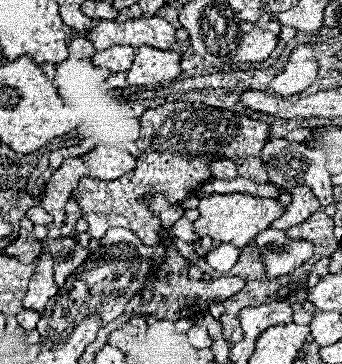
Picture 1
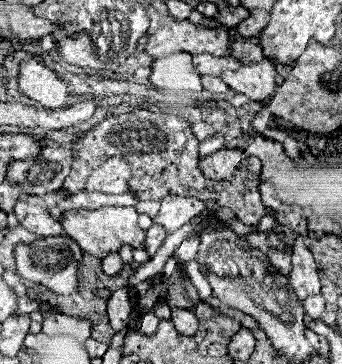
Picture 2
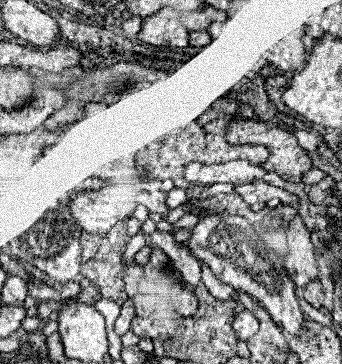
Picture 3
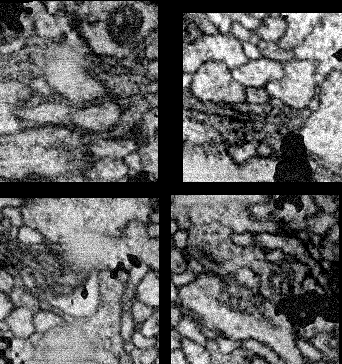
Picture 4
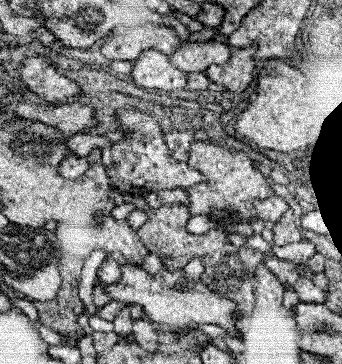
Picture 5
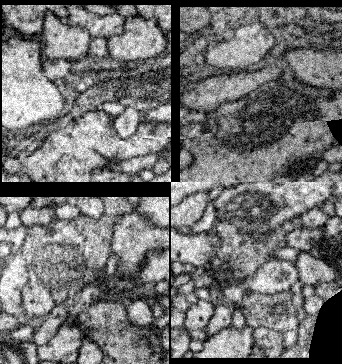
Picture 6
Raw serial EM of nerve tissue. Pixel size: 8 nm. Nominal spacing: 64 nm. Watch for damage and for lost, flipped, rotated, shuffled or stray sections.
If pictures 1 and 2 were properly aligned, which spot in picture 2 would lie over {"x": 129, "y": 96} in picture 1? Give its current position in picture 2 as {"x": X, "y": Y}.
{"x": 200, "y": 103}

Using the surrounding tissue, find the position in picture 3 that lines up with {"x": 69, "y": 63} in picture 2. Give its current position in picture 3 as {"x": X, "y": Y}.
{"x": 46, "y": 2}

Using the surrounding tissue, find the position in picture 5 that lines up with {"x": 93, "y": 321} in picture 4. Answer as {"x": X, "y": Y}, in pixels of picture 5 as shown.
{"x": 53, "y": 305}

